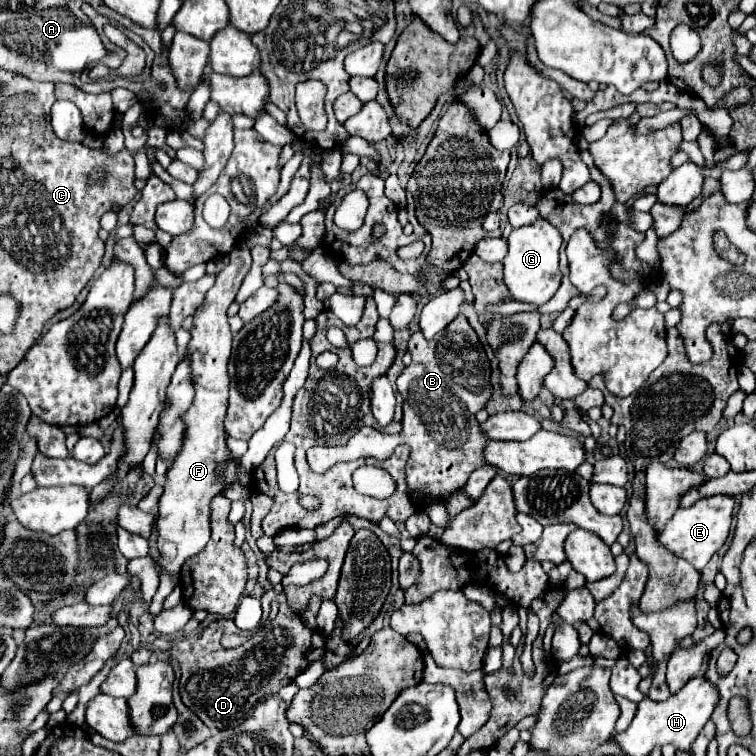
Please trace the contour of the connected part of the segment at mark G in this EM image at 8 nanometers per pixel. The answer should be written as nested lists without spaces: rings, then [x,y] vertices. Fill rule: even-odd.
[[[537,219],[531,225],[511,231],[511,235],[507,237],[509,251],[501,263],[503,263],[503,283],[513,301],[543,305],[555,295],[561,283],[561,271],[559,271],[561,243],[563,243],[561,233],[545,219]]]

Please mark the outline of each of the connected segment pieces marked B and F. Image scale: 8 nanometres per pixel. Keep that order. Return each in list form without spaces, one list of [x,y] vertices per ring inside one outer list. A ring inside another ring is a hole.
[[[459,315],[453,319],[447,329],[437,335],[435,339],[427,341],[421,331],[413,333],[409,339],[409,353],[413,357],[411,365],[405,367],[405,371],[397,379],[397,389],[403,395],[403,431],[401,431],[401,443],[411,447],[411,455],[407,461],[407,495],[415,503],[417,511],[423,511],[423,505],[427,501],[445,501],[455,491],[459,491],[471,471],[485,465],[485,459],[481,457],[481,451],[485,449],[485,435],[481,435],[481,427],[475,419],[475,413],[485,407],[487,399],[491,397],[491,367],[489,359],[485,355],[483,345],[479,343],[475,331],[467,323],[465,315]]]
[[[247,243],[235,247],[235,253],[229,253],[231,263],[217,275],[215,285],[207,291],[203,305],[195,311],[189,357],[193,363],[193,381],[195,381],[195,399],[193,407],[185,413],[187,435],[183,451],[173,461],[167,471],[167,481],[163,485],[163,495],[159,499],[157,515],[157,549],[159,549],[159,567],[177,577],[183,563],[205,547],[209,541],[209,503],[221,493],[229,483],[237,481],[237,467],[231,459],[231,453],[225,445],[223,417],[227,411],[227,361],[231,355],[231,331],[227,323],[227,309],[235,301],[243,277],[251,267],[251,253]]]

